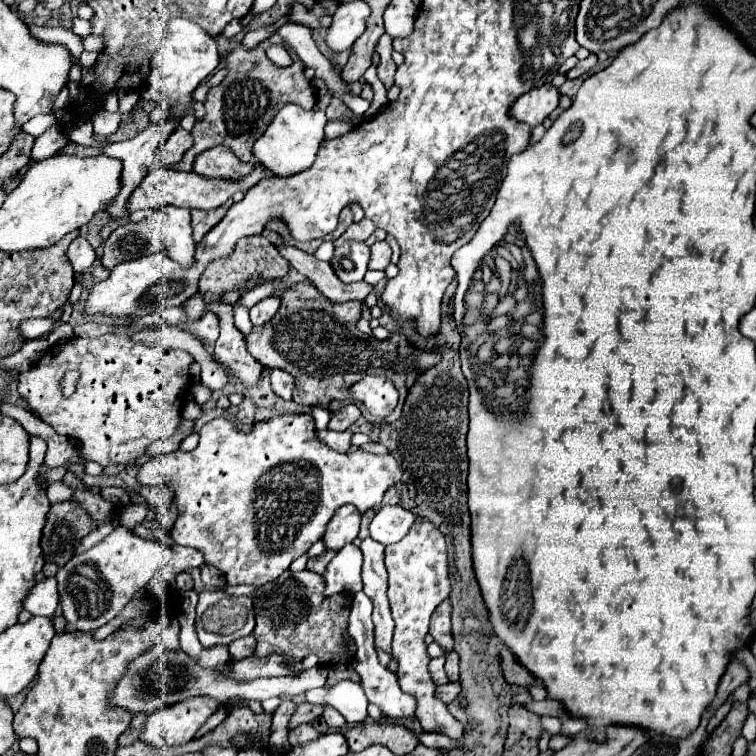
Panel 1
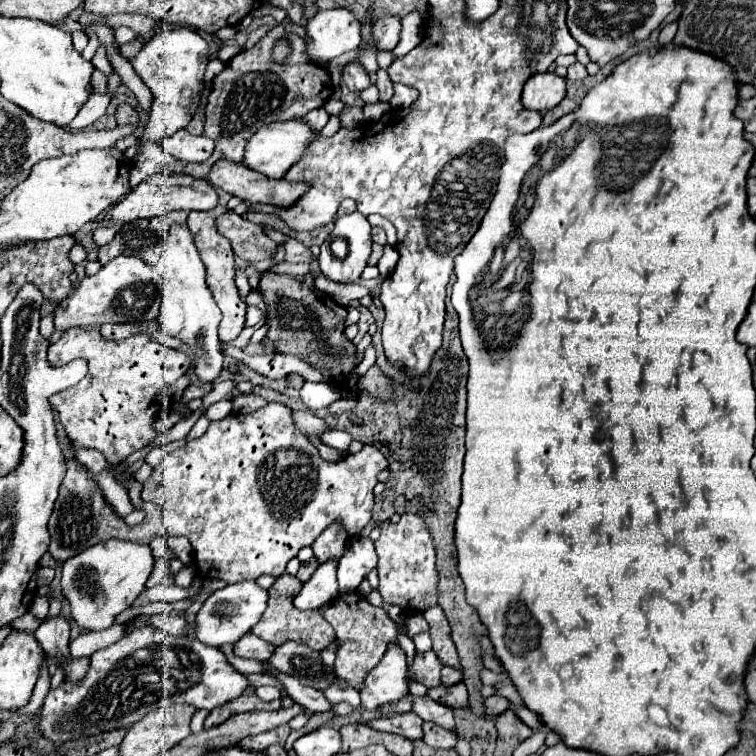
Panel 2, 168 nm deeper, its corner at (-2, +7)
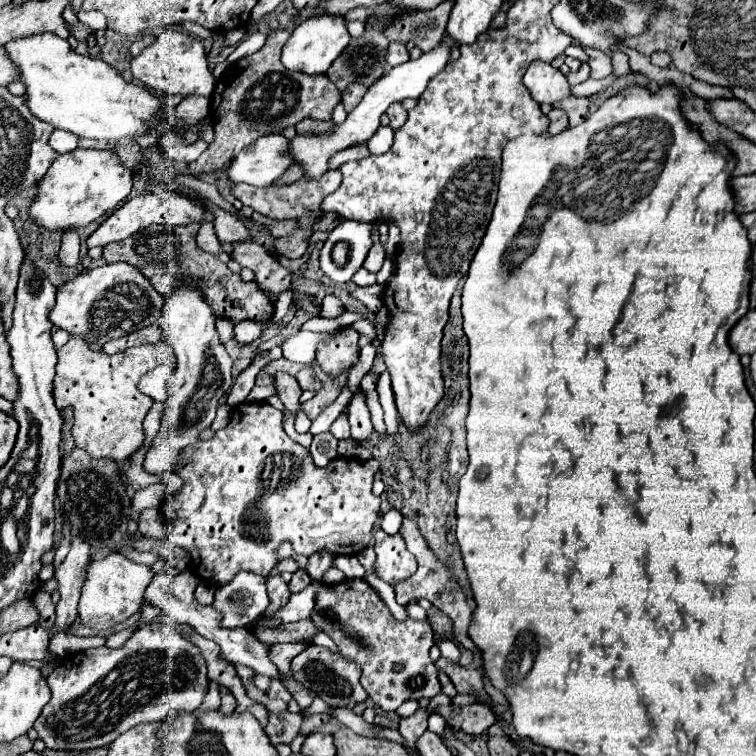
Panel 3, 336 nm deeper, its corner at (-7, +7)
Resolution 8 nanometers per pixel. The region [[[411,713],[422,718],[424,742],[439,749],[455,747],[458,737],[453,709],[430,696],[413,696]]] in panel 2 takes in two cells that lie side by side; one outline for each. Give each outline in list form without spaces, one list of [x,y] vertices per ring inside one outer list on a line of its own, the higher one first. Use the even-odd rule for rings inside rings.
[[[413,696],[411,713],[416,714],[423,721],[434,722],[457,733],[453,709],[435,702],[430,696]]]
[[[423,721],[424,742],[439,749],[455,747],[458,737],[454,731],[446,729],[439,724],[430,721]]]

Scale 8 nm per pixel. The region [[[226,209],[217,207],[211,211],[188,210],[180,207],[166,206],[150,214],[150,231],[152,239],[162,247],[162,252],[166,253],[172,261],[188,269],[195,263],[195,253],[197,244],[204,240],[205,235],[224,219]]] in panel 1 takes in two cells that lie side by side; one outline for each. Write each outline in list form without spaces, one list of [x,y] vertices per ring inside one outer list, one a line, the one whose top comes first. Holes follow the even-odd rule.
[[[166,206],[150,214],[152,239],[172,261],[188,269],[195,263],[197,244],[193,239],[190,210]]]
[[[217,207],[211,211],[190,210],[191,227],[193,230],[193,239],[196,244],[204,240],[205,235],[224,219],[226,209]]]

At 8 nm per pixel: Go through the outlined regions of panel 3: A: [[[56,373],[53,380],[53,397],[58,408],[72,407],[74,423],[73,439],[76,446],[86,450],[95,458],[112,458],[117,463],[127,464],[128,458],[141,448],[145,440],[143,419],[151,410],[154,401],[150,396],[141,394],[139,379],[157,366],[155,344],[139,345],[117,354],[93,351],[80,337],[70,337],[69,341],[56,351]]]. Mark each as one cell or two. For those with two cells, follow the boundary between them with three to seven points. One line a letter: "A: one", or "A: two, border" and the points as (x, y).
A: one

